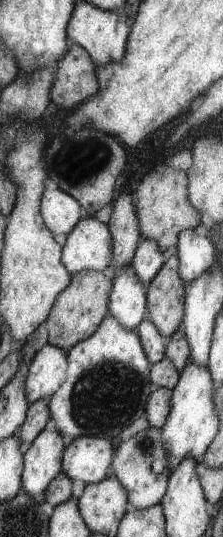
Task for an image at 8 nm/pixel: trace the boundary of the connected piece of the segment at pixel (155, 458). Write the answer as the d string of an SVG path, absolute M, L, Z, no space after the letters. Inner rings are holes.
M146 427L146 429L128 438L126 442L121 442L117 452L114 453L112 475L119 478L119 481L126 486L131 508L149 509L165 498L172 468L170 458L167 457L162 434L161 428Z

